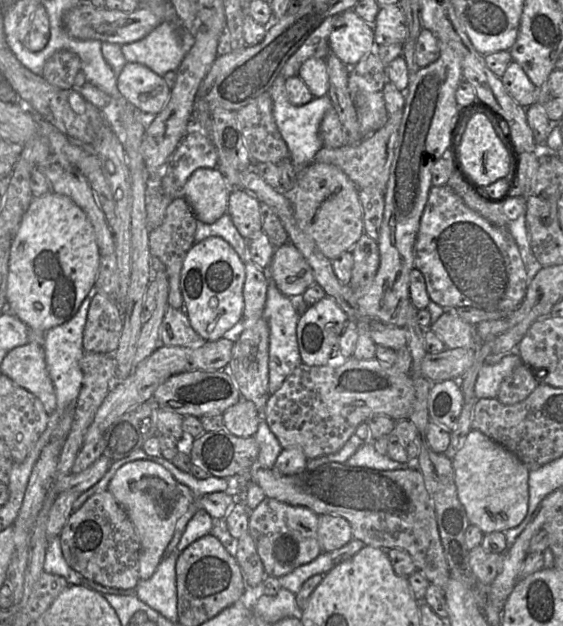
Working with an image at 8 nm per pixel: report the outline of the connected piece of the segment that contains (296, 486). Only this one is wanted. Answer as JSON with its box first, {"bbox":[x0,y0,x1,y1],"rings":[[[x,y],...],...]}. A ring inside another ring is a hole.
{"bbox":[250,462,451,591],"rings":[[[329,462],[315,469],[306,468],[294,475],[283,475],[275,468],[255,467],[250,471],[250,481],[258,484],[266,497],[293,506],[303,506],[319,516],[336,514],[344,517],[351,525],[353,538],[365,545],[388,550],[400,548],[409,553],[418,571],[442,591],[451,578],[441,543],[436,512],[422,473],[416,467],[397,470],[375,470],[367,467],[351,467],[346,463]]]}

